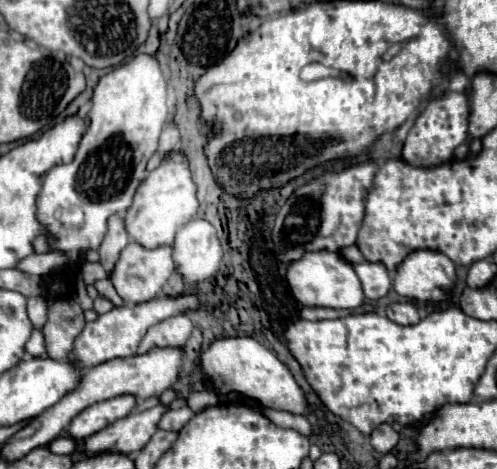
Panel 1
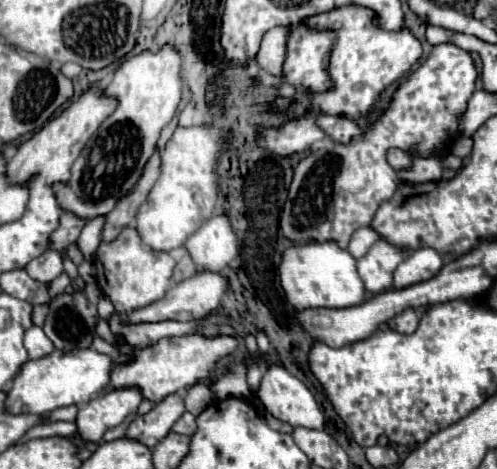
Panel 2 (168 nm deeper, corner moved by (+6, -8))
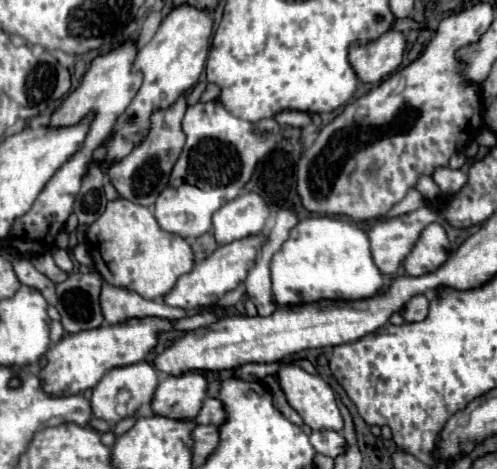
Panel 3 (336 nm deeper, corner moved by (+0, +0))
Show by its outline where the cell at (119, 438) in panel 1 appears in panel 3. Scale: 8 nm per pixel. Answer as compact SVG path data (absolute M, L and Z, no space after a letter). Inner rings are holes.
M184 372L180 376L166 376L160 380L154 400L152 412L190 420L196 418L208 394L208 380L202 372Z

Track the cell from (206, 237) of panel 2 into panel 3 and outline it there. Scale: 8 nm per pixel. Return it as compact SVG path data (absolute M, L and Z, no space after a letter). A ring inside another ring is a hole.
M244 192L236 200L224 204L212 218L218 244L230 244L252 234L260 234L270 218L266 200L256 192Z

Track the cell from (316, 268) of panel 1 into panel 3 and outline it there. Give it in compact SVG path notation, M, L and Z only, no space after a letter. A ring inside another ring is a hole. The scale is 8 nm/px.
M310 216L300 220L290 238L272 256L272 294L280 306L316 300L364 300L382 290L384 276L372 260L366 230L338 216Z

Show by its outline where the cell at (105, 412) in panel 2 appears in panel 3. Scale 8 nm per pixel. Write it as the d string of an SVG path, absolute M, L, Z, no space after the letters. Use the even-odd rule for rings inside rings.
M144 360L130 366L112 368L104 374L104 378L98 382L98 386L92 392L92 412L96 418L116 424L122 418L128 418L130 414L138 414L142 406L150 404L154 398L156 386L158 386L158 370L152 366L152 362Z

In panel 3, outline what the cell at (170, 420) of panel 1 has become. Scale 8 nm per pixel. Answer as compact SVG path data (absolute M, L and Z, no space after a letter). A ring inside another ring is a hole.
M208 396L208 400L204 402L204 408L196 416L196 422L198 424L216 424L216 426L222 426L226 422L224 404L218 398Z

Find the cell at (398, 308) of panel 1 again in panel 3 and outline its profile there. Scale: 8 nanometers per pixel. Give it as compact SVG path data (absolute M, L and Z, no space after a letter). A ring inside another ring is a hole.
M424 294L410 298L408 304L404 304L402 308L402 316L406 322L420 322L426 318L426 314L428 314L428 300Z

